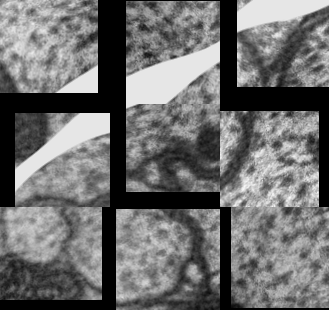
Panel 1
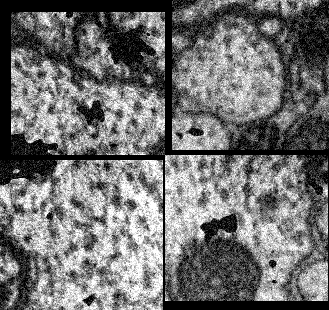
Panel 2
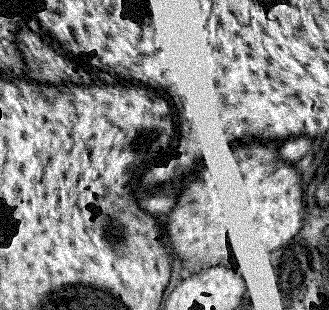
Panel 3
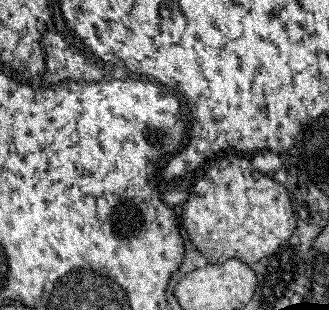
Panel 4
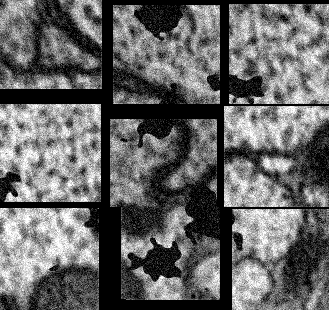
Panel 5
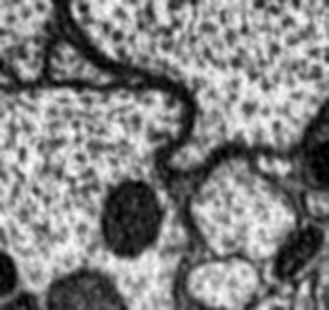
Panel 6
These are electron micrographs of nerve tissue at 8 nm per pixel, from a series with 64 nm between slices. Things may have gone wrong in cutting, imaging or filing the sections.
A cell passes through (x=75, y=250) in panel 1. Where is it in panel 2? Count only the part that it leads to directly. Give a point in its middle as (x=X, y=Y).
(x=232, y=72)

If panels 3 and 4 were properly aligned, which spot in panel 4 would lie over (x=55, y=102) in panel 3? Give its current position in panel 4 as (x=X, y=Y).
(x=62, y=101)

